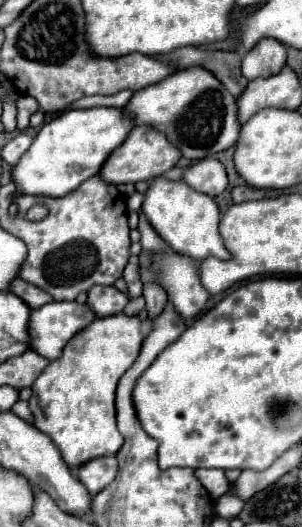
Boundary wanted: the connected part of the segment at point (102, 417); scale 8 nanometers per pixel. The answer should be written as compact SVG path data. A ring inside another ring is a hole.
M114 314L96 318L66 344L62 356L52 360L32 384L30 410L34 426L52 438L72 472L88 460L112 456L120 450L122 436L116 428L114 394L122 374L138 358L142 340L136 316Z

